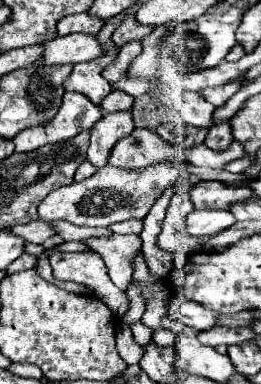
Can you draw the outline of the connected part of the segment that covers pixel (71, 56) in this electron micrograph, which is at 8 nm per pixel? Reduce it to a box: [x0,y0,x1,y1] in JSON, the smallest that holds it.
[41,34,103,66]

